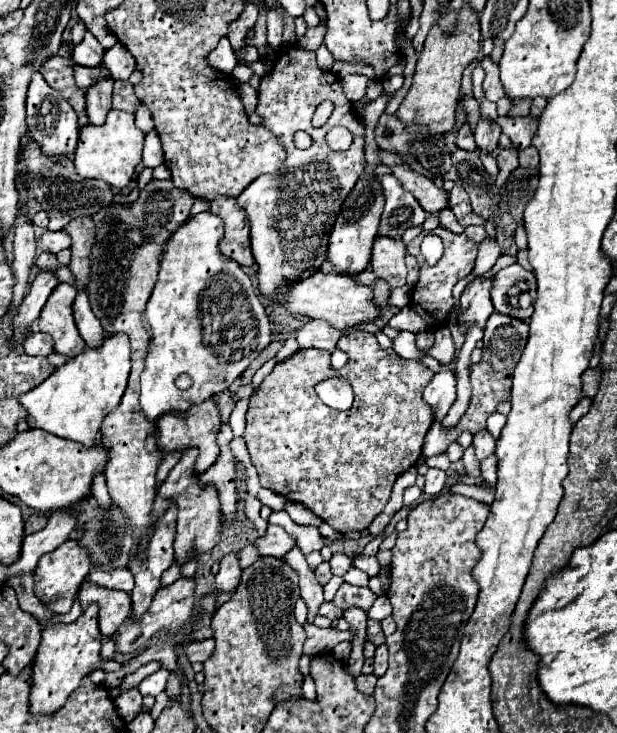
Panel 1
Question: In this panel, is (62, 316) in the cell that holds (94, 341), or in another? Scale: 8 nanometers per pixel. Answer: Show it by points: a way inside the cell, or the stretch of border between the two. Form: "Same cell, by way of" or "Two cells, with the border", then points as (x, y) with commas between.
Two cells, with the border (78, 293), (74, 300), (73, 315), (78, 332), (84, 339), (86, 347)

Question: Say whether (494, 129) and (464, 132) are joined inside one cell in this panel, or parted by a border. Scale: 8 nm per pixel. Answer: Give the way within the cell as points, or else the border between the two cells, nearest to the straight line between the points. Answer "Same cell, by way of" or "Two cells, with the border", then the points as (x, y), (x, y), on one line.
Two cells, with the border (473, 133), (473, 139), (475, 139), (476, 146), (479, 151)

